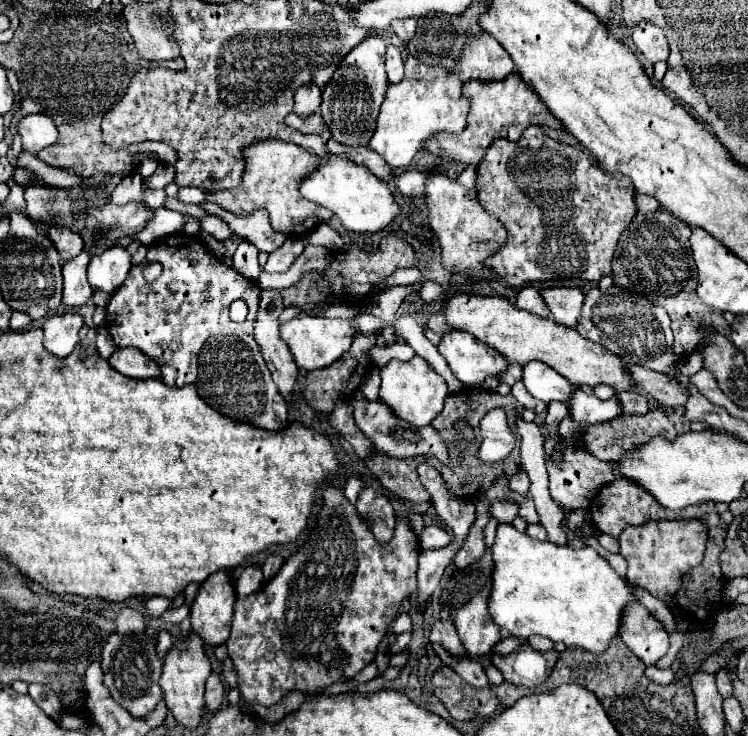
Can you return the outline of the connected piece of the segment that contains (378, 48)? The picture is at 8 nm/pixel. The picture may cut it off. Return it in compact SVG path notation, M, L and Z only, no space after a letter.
M372 35L362 45L354 47L350 55L346 55L332 81L322 91L322 119L328 125L334 141L348 147L360 147L368 145L372 133L376 131L376 117L388 87L386 71L382 67L384 53L384 39L380 35Z

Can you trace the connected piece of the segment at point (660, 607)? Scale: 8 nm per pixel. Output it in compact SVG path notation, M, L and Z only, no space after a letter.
M635 588L635 593L640 601L665 627L666 631L671 634L676 631L676 623L673 612L661 600L654 598L645 589Z

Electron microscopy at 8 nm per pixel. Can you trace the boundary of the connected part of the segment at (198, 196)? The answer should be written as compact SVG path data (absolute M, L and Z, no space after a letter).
M180 189L178 191L178 197L184 203L196 203L196 205L206 201L206 193L202 189Z

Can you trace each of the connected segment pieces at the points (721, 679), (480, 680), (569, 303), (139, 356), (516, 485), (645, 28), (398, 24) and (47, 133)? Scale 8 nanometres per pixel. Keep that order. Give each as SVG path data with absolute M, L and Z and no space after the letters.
M720 669L720 671L716 673L716 687L718 687L720 695L732 697L732 683L730 683L730 679L728 679L726 669Z
M434 643L432 647L434 647L436 655L442 659L442 663L452 667L468 685L472 685L472 687L490 687L490 683L486 679L486 673L484 673L484 667L480 665L480 661L470 659L468 655L464 655L462 659L460 657L452 659L450 653L446 653L446 649L440 643Z
M554 287L554 289L544 289L542 297L544 297L546 305L550 307L552 319L556 323L566 325L566 327L576 327L580 309L582 309L582 301L584 301L582 289Z
M116 349L112 353L112 357L108 359L108 363L122 375L126 377L134 377L134 379L148 379L148 377L160 377L158 365L144 355L138 349Z
M519 471L515 475L509 478L510 490L517 492L521 495L527 494L530 487L530 480L525 471Z
M640 21L634 31L632 31L632 39L638 47L638 51L650 61L666 61L668 59L668 43L664 37L664 31L660 27L656 27L652 21Z
M404 19L404 21L394 21L392 23L392 29L394 33L398 35L398 39L402 43L408 43L412 37L414 37L414 31L416 31L416 21L414 19Z
M42 113L26 115L18 123L18 133L22 137L24 151L34 153L34 155L40 153L42 149L50 147L58 137L58 129L56 129L54 121L48 115L42 115Z

